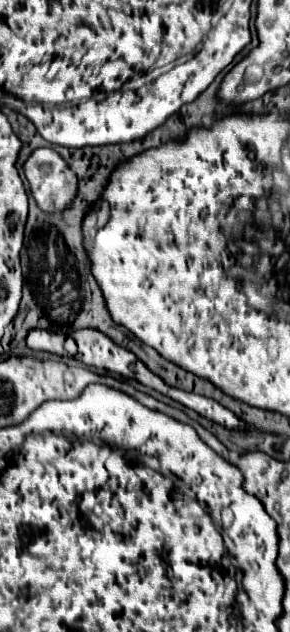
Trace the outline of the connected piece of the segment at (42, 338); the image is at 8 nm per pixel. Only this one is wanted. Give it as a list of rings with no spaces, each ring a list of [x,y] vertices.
[[[29,331],[27,335],[27,347],[35,349],[35,351],[47,351],[47,353],[55,353],[55,355],[63,355],[63,347],[61,347],[63,337],[49,333],[49,331]]]

